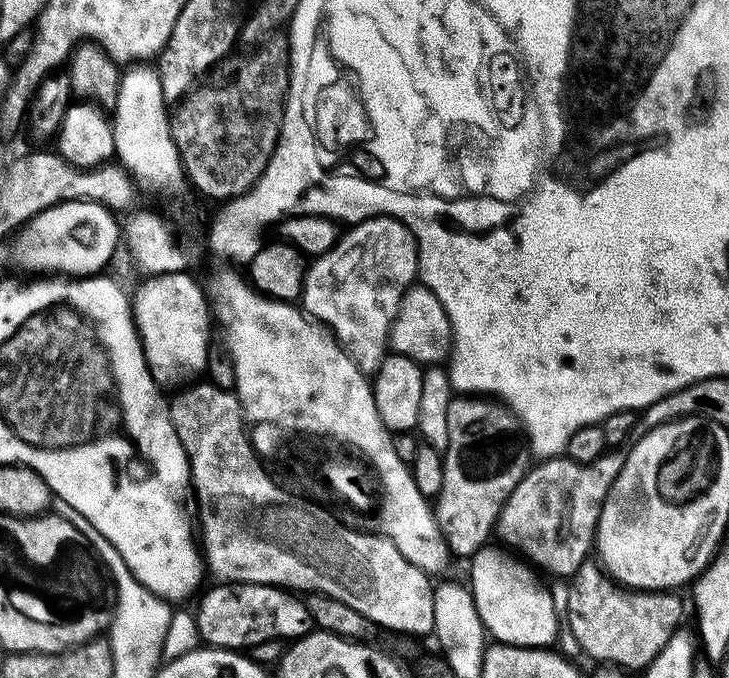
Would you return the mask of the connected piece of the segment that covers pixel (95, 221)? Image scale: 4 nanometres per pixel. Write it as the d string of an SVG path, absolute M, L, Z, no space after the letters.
M65 200L63 204L56 204L50 206L48 209L41 210L35 217L33 217L29 222L24 224L23 227L19 229L18 237L16 241L12 244L12 260L20 268L25 268L28 272L36 272L32 274L63 274L68 278L83 278L85 276L95 276L97 274L103 273L104 268L112 260L112 255L116 252L116 243L121 243L122 240L122 228L118 223L116 225L117 217L113 215L109 209L103 208L102 205L94 203L92 200Z

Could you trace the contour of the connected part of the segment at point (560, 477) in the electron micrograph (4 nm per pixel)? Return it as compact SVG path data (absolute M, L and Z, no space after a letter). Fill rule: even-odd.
M609 450L589 464L579 464L567 458L544 458L533 463L518 482L518 486L514 486L510 498L506 498L500 516L496 520L494 532L497 537L500 535L499 543L507 546L513 553L519 554L541 573L549 572L552 578L573 576L593 551L596 523L602 514L602 506L612 488L612 483L622 470L624 458L623 451Z

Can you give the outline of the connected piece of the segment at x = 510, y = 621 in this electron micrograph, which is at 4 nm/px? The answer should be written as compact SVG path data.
M492 547L480 548L470 558L470 591L487 635L493 641L512 644L515 648L548 648L555 645L558 627L551 591L546 584L544 588L539 580L541 577L523 559L512 554L504 556L503 547Z

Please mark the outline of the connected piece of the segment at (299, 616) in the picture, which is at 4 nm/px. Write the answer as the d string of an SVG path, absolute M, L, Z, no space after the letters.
M217 583L194 608L201 641L210 648L249 650L268 639L298 640L313 631L310 610L303 599L274 585Z

